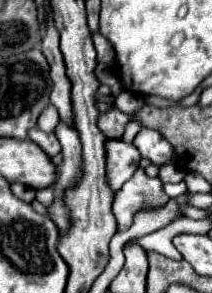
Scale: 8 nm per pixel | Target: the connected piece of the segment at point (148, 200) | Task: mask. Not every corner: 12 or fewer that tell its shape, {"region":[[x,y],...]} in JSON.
{"region":[[143,169],[115,195],[113,215],[119,231],[145,207],[163,207],[169,197],[161,179]]}

